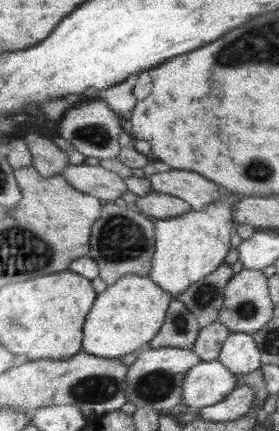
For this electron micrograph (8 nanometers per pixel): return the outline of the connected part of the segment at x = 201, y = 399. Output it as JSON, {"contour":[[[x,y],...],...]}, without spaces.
{"contour":[[[218,360],[201,361],[195,367],[191,367],[181,383],[181,403],[191,409],[197,410],[199,407],[208,407],[219,403],[221,399],[227,398],[227,394],[236,386],[236,377],[229,372]]]}

